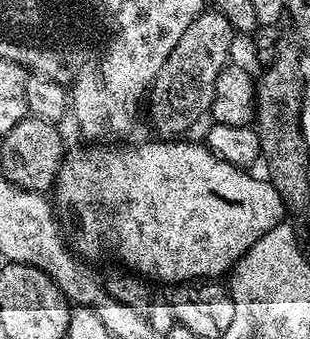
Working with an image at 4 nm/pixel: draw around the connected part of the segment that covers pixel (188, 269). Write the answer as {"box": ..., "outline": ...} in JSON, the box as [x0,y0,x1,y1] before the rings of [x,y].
{"box":[53,141,285,285],"outline":[[[152,141],[153,143],[139,143],[136,147],[115,147],[119,145],[87,145],[87,148],[84,151],[75,151],[66,156],[64,158],[63,164],[61,165],[61,169],[59,170],[59,179],[55,182],[55,186],[53,188],[53,203],[57,208],[58,214],[60,216],[66,217],[66,215],[72,215],[75,218],[75,223],[79,226],[79,247],[78,250],[82,252],[84,256],[88,260],[95,261],[95,258],[98,257],[102,251],[111,250],[113,254],[116,255],[117,258],[120,259],[121,262],[124,263],[126,270],[128,272],[134,273],[136,276],[142,277],[144,280],[152,281],[151,279],[156,279],[159,283],[183,283],[179,285],[187,285],[192,281],[215,281],[220,277],[219,275],[226,276],[228,272],[234,268],[235,264],[239,262],[240,259],[243,258],[244,253],[246,253],[255,242],[258,241],[261,237],[265,237],[267,233],[273,230],[274,227],[278,227],[280,223],[284,222],[285,219],[285,208],[283,205],[283,198],[281,197],[281,193],[277,193],[277,189],[273,184],[268,181],[266,178],[260,177],[260,179],[254,179],[253,176],[250,175],[250,170],[244,169],[242,166],[227,163],[223,159],[219,158],[218,155],[214,155],[211,152],[210,147],[204,145],[202,142],[199,143],[183,143],[187,141]]]}

